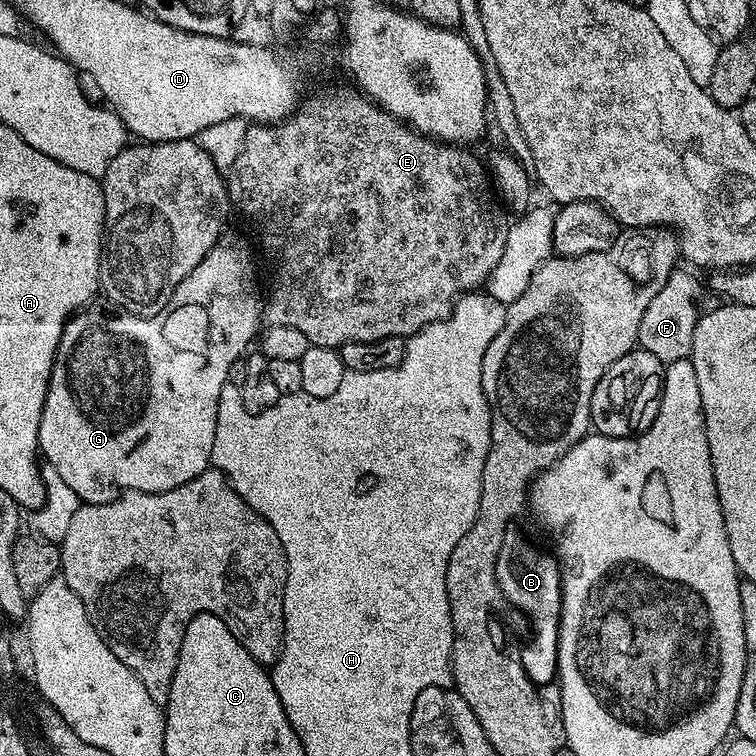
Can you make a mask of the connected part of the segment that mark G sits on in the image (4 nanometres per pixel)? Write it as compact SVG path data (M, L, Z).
M231 232L218 238L210 254L206 254L206 258L202 258L202 262L198 262L198 266L190 270L188 277L172 291L172 296L158 314L135 316L117 308L111 302L93 302L88 307L81 308L64 323L46 390L46 402L42 408L42 422L39 426L40 456L47 464L54 466L54 470L58 470L58 475L67 482L70 490L74 490L74 494L78 494L83 503L104 504L108 500L116 499L122 490L174 490L174 486L182 486L182 482L190 482L190 478L198 478L198 474L209 471L214 450L214 426L218 426L218 398L226 390L227 371L235 359L243 357L249 351L248 343L257 339L262 328L262 288L260 292L260 284L256 281L256 256L252 253L246 237Z

